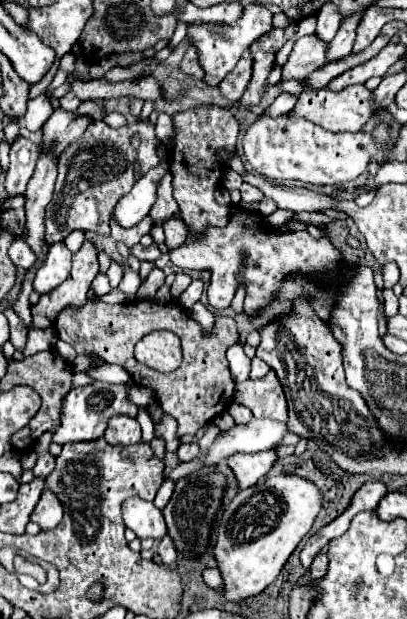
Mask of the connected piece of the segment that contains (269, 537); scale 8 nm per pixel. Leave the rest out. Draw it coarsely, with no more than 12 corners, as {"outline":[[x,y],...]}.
{"outline":[[298,476],[240,490],[216,522],[226,600],[258,596],[322,508]]}

